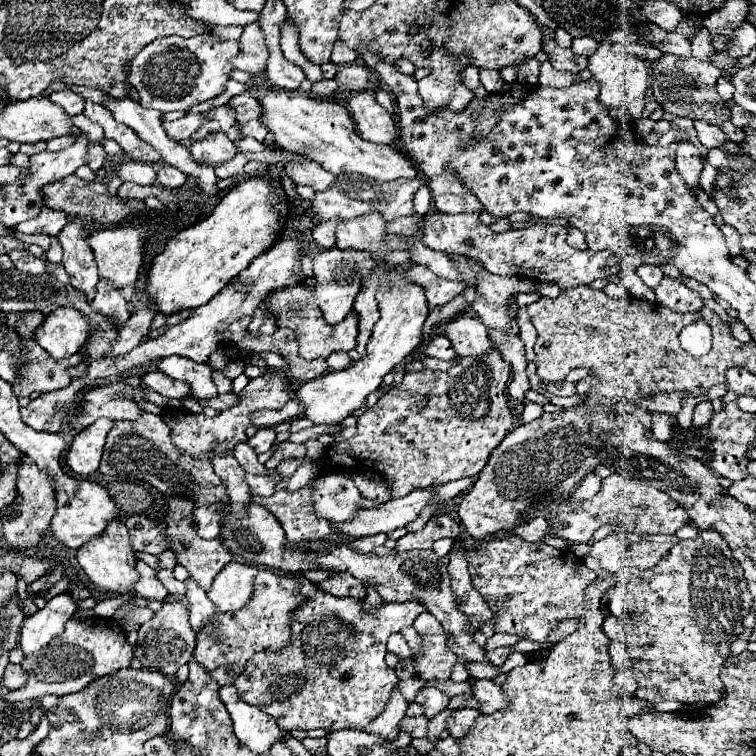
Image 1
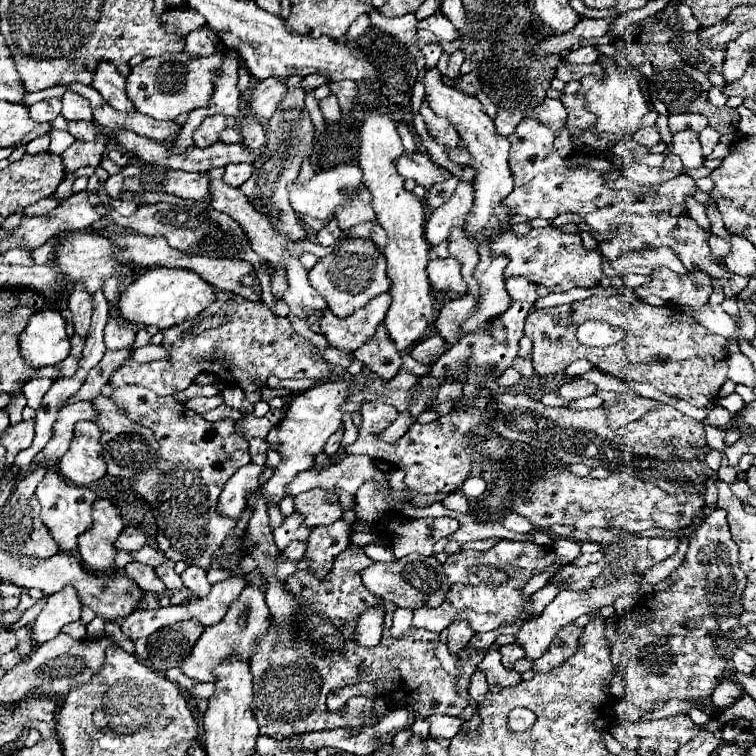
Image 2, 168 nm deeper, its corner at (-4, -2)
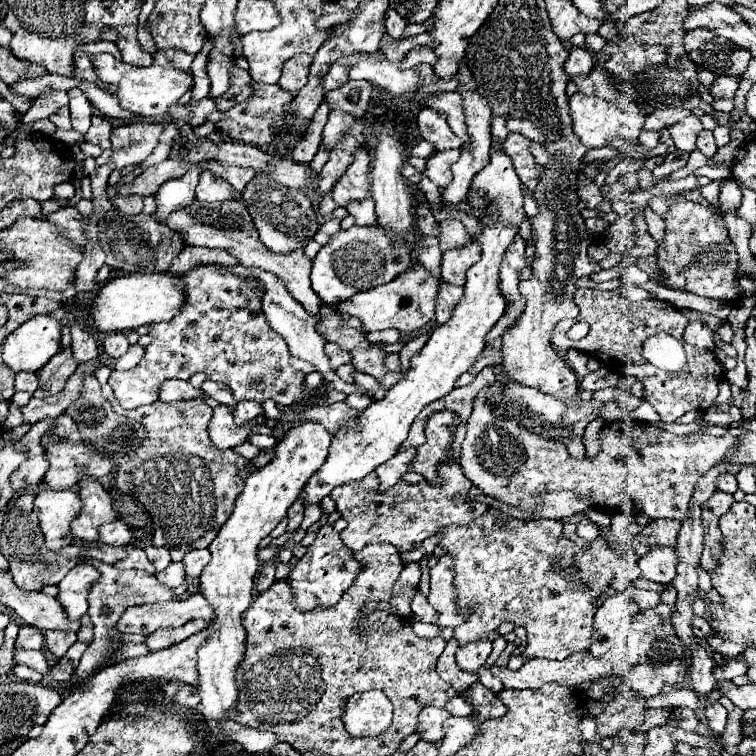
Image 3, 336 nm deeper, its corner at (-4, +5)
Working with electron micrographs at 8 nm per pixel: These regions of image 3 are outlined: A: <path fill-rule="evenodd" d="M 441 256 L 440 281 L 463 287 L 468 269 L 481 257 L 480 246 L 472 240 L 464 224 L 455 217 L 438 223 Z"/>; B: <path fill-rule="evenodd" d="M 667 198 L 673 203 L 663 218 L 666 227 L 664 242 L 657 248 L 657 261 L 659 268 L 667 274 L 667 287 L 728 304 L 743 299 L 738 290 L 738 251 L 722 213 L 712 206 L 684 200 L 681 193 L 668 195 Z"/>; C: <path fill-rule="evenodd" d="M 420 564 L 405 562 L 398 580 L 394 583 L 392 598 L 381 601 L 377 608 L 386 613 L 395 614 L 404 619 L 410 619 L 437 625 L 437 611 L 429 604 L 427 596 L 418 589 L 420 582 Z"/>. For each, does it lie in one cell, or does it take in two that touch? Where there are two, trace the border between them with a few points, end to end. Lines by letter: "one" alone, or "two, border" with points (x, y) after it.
A: two, border (472, 240), (462, 246), (443, 251)
B: one
C: two, border (417, 591), (410, 603), (411, 617)

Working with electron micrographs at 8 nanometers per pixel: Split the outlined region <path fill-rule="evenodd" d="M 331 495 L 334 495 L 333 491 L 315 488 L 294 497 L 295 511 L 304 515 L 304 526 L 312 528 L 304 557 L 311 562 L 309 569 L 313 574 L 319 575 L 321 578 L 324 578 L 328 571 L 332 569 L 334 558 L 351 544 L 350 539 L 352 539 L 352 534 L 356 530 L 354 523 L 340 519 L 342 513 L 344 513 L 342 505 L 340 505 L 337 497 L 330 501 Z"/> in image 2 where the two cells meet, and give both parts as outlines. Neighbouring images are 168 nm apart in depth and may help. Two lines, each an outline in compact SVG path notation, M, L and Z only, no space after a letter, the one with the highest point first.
M315 488L294 497L295 511L304 515L304 526L328 526L342 517L342 505L337 497L330 501L331 495L333 491Z
M346 519L312 528L304 557L311 562L309 569L313 574L324 578L332 569L334 558L351 544L350 539L355 530L354 523Z

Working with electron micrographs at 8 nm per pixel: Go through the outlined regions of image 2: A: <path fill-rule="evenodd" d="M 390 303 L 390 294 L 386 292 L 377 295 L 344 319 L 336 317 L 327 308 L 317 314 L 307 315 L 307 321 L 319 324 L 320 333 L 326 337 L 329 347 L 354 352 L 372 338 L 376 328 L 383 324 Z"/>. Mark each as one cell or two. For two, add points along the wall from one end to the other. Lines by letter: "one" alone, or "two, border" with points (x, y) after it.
A: one

